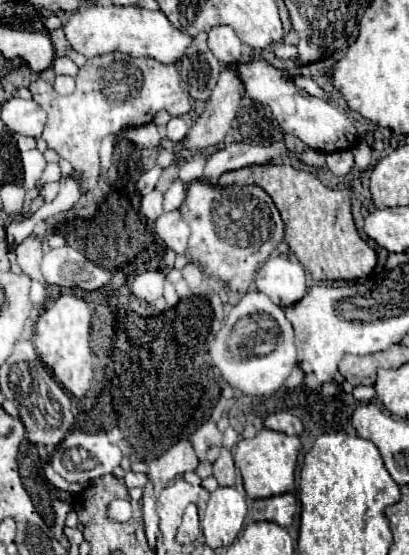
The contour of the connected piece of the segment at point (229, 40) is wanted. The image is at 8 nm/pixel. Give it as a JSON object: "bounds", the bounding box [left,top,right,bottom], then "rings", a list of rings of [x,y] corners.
{"bounds":[208,25,242,65],"rings":[[[220,25],[220,27],[212,27],[210,29],[210,33],[208,33],[208,47],[210,47],[214,57],[222,65],[230,65],[230,63],[236,63],[240,59],[242,43],[236,37],[232,27]]]}

